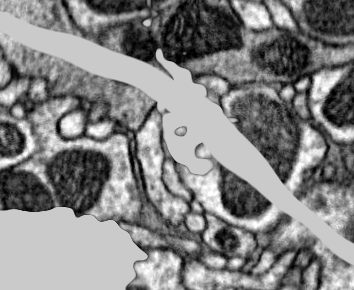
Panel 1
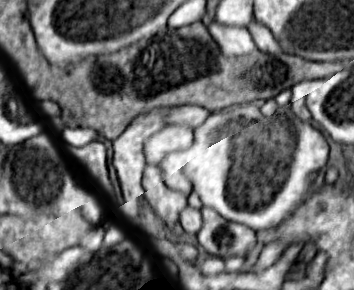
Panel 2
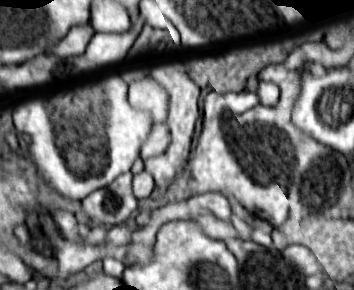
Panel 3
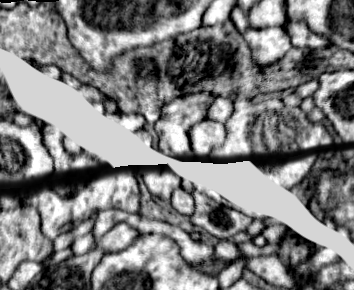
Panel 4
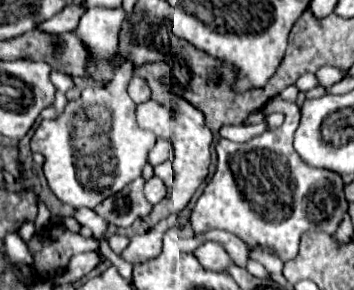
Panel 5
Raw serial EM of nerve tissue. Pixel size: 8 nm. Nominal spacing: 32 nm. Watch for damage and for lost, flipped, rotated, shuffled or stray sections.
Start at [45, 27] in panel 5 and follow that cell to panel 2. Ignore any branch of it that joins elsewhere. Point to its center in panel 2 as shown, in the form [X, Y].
[264, 40]

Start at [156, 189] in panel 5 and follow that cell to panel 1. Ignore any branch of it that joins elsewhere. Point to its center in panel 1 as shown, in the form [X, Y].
[196, 224]

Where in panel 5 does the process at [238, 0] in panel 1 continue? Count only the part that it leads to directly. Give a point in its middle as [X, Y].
[98, 26]

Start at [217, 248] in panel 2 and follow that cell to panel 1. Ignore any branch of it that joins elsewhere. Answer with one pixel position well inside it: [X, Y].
[231, 242]

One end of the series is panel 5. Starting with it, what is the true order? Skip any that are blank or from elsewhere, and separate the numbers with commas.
5, 4, 3, 2, 1

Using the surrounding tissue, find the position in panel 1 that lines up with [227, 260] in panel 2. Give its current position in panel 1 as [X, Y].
[231, 258]

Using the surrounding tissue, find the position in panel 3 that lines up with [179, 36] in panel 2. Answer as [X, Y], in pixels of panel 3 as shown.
[161, 38]

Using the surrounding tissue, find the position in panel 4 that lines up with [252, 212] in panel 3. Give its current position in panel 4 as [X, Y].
[74, 225]

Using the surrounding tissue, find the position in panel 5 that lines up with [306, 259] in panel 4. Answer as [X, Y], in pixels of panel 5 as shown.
[43, 255]

